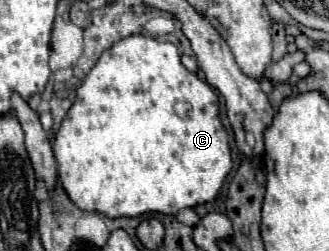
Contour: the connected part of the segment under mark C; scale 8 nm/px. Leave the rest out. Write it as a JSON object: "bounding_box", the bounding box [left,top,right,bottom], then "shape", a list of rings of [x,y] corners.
{"bounding_box":[53,35,233,217],"shape":[[[131,35],[119,43],[115,43],[111,49],[103,51],[97,65],[89,71],[89,75],[83,79],[81,87],[77,89],[77,99],[71,105],[65,121],[61,123],[61,129],[57,131],[57,137],[53,139],[53,153],[59,165],[59,179],[63,189],[67,191],[69,199],[83,211],[97,211],[107,217],[139,217],[143,213],[165,213],[165,215],[177,215],[181,209],[195,207],[207,201],[213,201],[229,175],[233,167],[231,159],[231,143],[229,133],[221,121],[221,109],[219,109],[219,97],[213,91],[211,85],[203,83],[195,73],[189,73],[181,63],[179,49],[169,41],[157,41],[147,35]]]}

